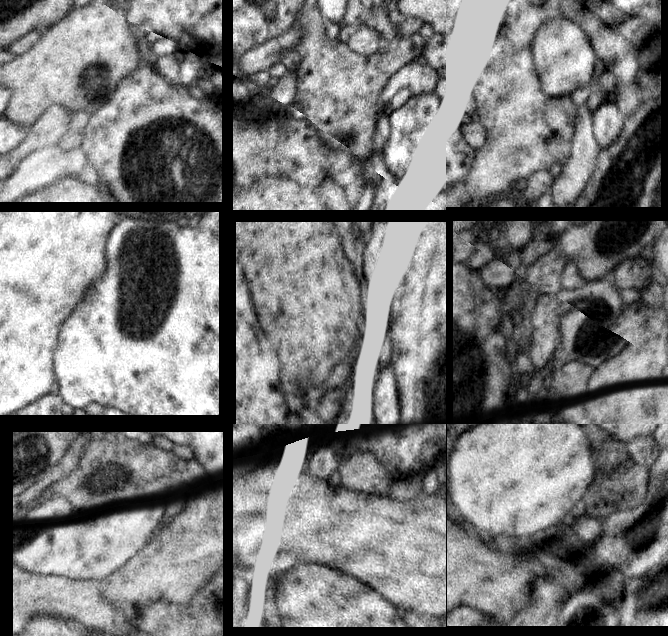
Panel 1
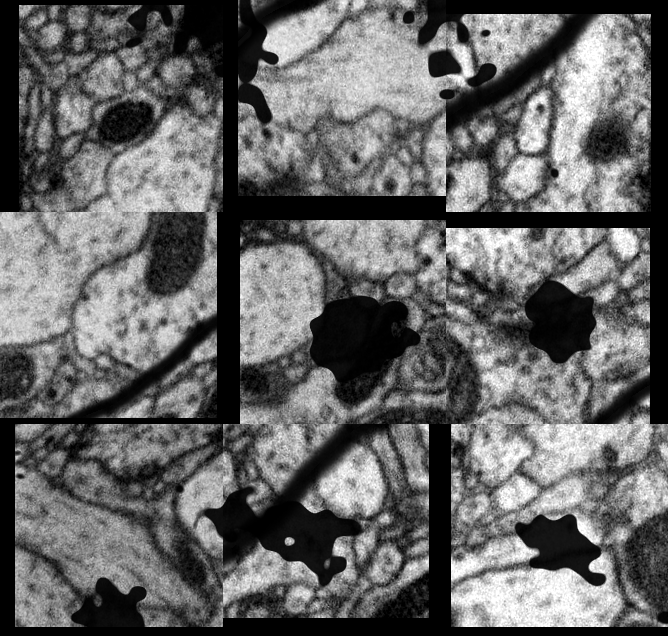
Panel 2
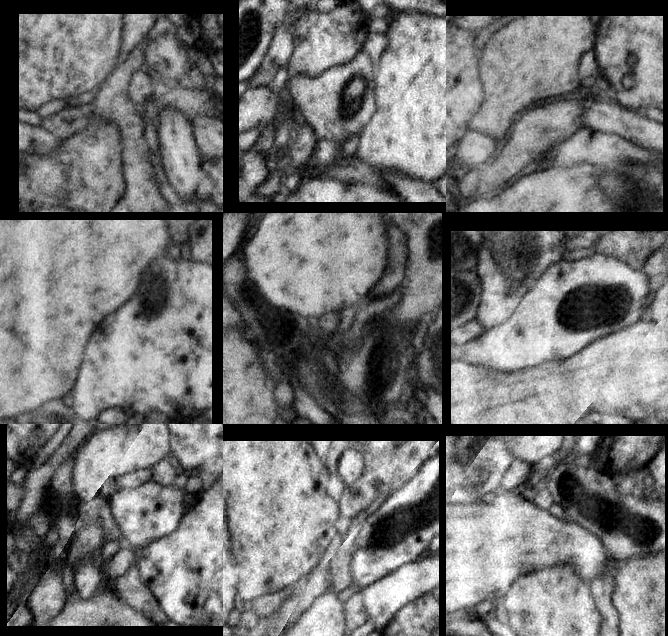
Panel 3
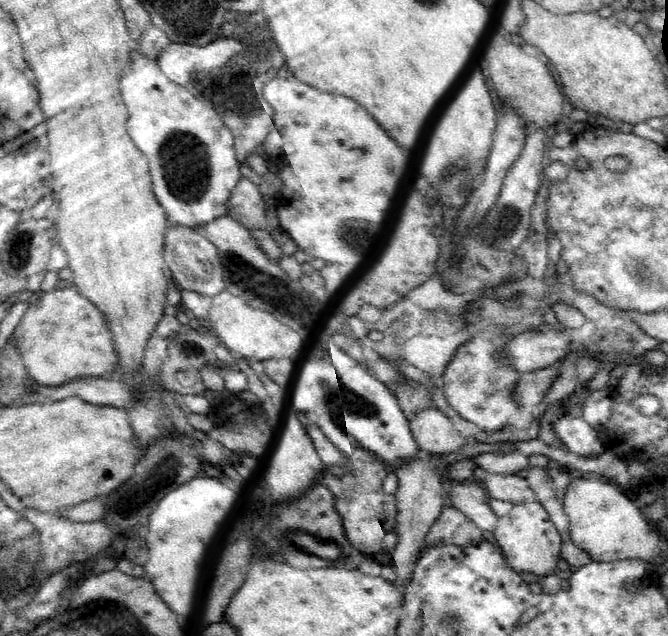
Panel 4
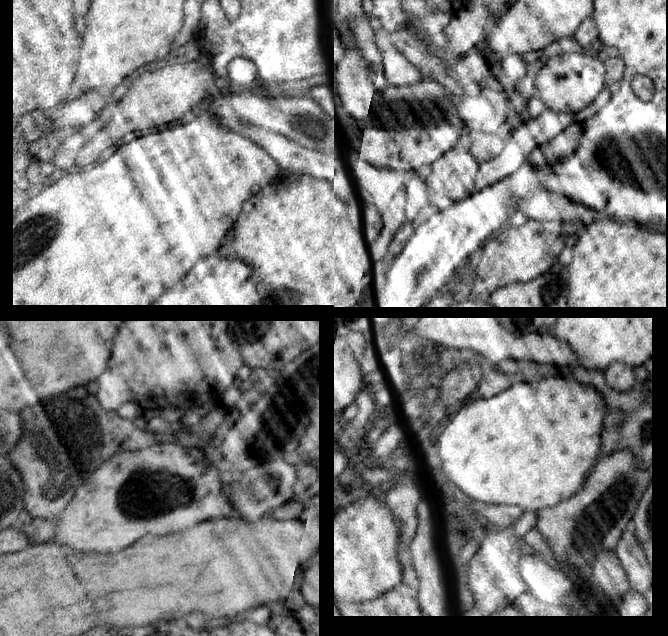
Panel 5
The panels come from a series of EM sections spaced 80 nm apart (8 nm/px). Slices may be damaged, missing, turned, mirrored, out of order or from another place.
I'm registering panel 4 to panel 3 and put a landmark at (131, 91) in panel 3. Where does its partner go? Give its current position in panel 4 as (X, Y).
(570, 306)

